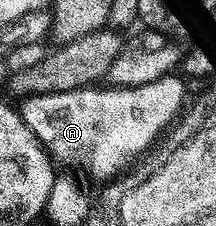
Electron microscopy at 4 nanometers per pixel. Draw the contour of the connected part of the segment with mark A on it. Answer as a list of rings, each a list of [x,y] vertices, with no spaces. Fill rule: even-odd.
[[[160,76],[155,78],[155,82],[134,88],[90,86],[59,94],[27,96],[22,103],[25,105],[20,105],[19,111],[25,125],[35,134],[50,157],[58,161],[75,160],[79,164],[85,162],[90,174],[100,182],[105,182],[116,177],[116,172],[128,160],[141,151],[144,153],[144,148],[161,130],[165,127],[168,129],[178,117],[183,108],[181,103],[185,100],[186,83],[178,76]]]

